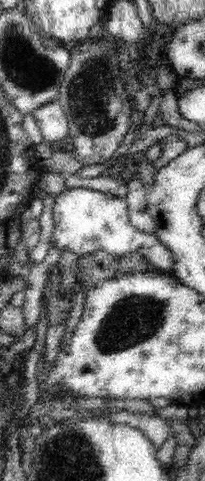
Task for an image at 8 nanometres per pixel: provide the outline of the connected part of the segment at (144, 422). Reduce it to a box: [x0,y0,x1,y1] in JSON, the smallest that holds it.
[110,410,174,449]

